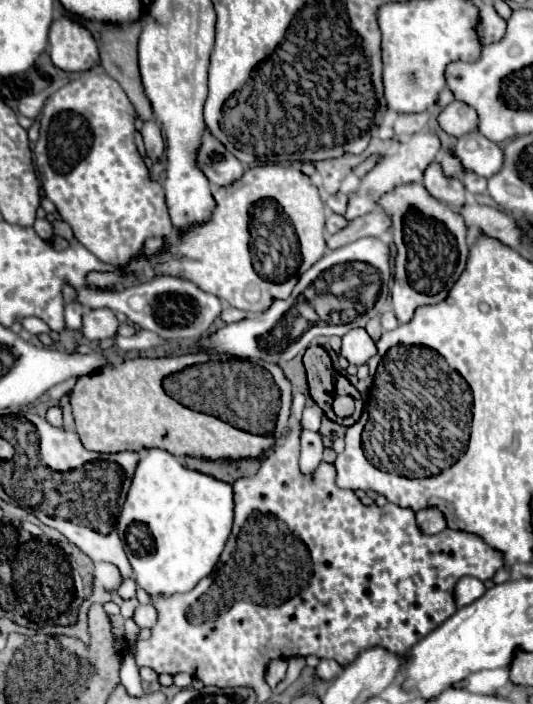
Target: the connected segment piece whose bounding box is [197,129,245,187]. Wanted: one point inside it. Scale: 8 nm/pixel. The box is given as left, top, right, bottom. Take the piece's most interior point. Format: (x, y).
(221, 168)

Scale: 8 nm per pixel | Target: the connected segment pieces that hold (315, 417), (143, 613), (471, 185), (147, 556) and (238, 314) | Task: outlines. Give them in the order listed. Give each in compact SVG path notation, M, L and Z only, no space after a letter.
M313 405L313 407L305 407L305 411L303 411L303 427L305 429L309 429L309 431L319 431L319 427L321 427L321 417L323 417L323 411L317 407L317 405Z
M139 605L137 609L135 609L135 613L133 613L133 621L143 629L143 627L147 627L147 629L151 629L153 625L155 625L155 619L157 619L157 615L155 615L155 609L151 607L151 605Z
M465 173L461 181L469 193L487 193L487 179L485 177L479 177L475 173Z
M143 449L117 521L117 531L125 545L137 585L149 595L175 595L191 591L203 577L211 575L231 533L233 507L233 487L229 483L187 469L181 459L163 449Z
M223 307L223 313L221 313L221 319L225 323L235 323L235 321L243 321L251 317L247 311L239 311L239 309L233 309L233 307Z

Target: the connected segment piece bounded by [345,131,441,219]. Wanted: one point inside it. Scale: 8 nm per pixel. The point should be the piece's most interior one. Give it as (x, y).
(409, 163)

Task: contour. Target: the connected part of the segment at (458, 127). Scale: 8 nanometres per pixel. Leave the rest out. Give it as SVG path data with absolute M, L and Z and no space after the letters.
M453 101L449 103L441 115L439 115L439 125L445 133L453 135L453 137L463 137L465 133L475 131L477 127L477 113L473 107L469 107L467 103L461 101Z

